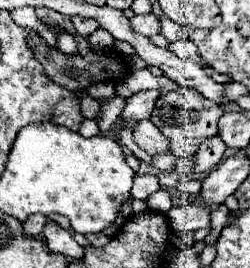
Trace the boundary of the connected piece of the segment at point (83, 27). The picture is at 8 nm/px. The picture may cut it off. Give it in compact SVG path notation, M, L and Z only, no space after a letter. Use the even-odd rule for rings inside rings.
M72 16L72 22L74 22L74 28L78 30L78 34L82 34L82 36L90 36L90 34L92 34L92 32L98 28L96 20L92 20L92 18Z

